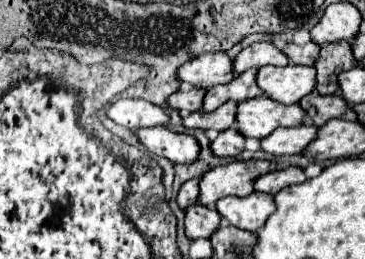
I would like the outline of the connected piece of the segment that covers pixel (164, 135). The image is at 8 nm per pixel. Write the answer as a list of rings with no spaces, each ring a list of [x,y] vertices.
[[[167,127],[135,129],[133,133],[137,141],[143,143],[153,155],[165,157],[171,163],[189,163],[199,155],[199,145],[191,135],[173,133]]]

